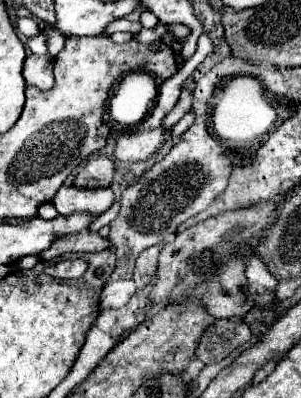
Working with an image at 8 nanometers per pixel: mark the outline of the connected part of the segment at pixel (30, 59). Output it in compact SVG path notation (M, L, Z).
M28 55L24 61L24 71L22 71L26 85L34 85L42 91L50 91L54 87L54 75L52 75L52 57L50 55Z

